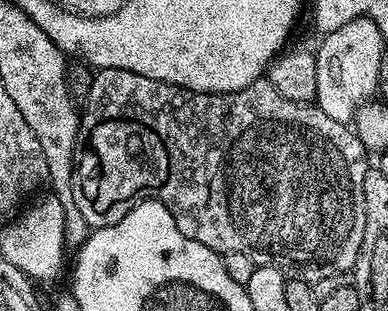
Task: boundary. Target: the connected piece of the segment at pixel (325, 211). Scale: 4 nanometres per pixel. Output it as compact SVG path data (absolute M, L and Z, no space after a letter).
M100 68L90 77L85 91L87 105L81 108L79 133L73 154L73 199L77 201L77 210L81 210L81 218L85 218L88 229L113 226L121 222L121 218L125 218L125 214L129 214L129 210L133 210L133 206L142 200L156 200L169 210L169 214L173 214L173 222L177 222L177 230L181 230L185 238L193 238L193 242L201 242L201 246L209 246L220 254L249 254L256 266L273 266L284 274L308 282L342 277L343 272L350 273L354 269L361 242L365 238L365 174L369 171L369 149L348 125L329 118L329 114L322 112L314 103L298 104L289 102L289 98L281 98L281 94L273 90L266 78L255 80L236 92L194 92L145 78L145 74L137 74L133 70Z

